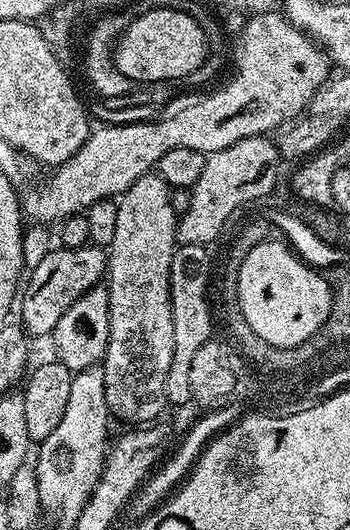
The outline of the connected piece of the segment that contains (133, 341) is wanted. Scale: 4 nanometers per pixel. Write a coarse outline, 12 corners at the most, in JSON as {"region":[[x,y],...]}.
{"region":[[172,190],[118,198],[106,250],[113,419],[166,410],[174,360]]}

